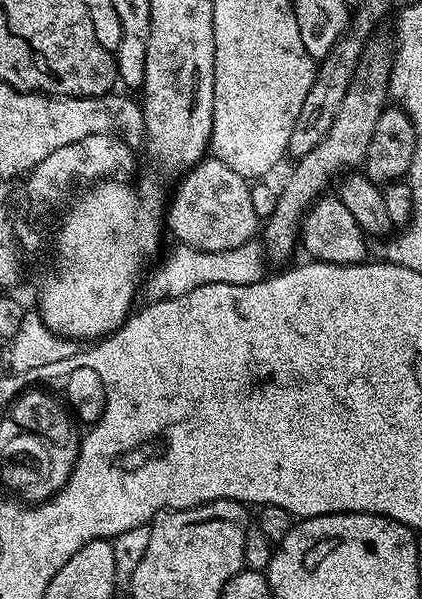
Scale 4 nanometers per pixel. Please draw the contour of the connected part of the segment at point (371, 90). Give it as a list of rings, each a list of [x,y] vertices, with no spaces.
[[[374,32],[372,38],[365,43],[355,77],[348,86],[347,94],[339,105],[326,137],[310,153],[296,160],[266,225],[264,222],[261,238],[265,241],[265,249],[269,256],[279,261],[289,256],[294,247],[296,249],[300,238],[300,223],[313,203],[328,192],[326,189],[335,175],[334,171],[341,170],[345,165],[349,169],[355,169],[364,162],[379,117],[389,103],[390,69],[393,68],[395,45],[390,34],[388,37],[383,32]]]

